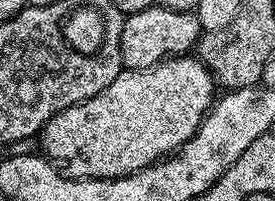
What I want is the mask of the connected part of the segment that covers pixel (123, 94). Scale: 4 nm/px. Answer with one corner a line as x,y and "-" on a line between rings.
194,56
166,58
152,68
123,68
104,92
64,108
64,112
48,120
40,135
41,153
64,168
72,178
119,178
135,174
179,150
198,131
198,125
216,101
214,90
214,75

